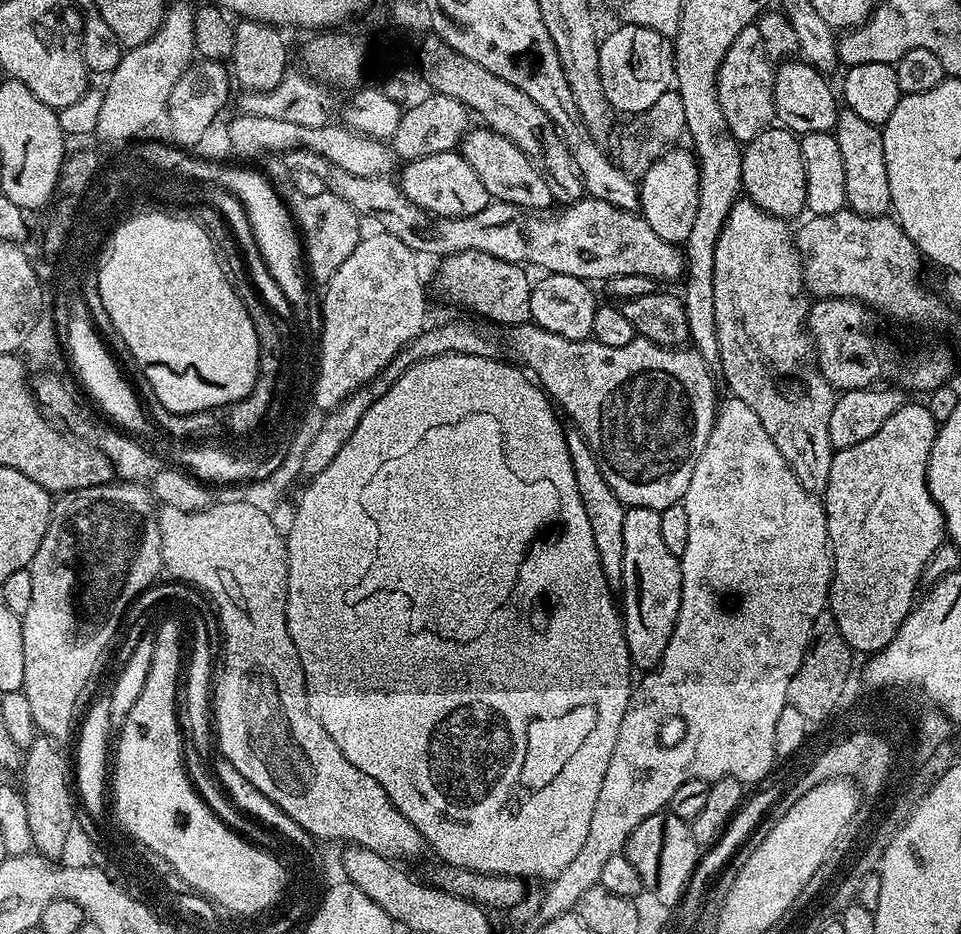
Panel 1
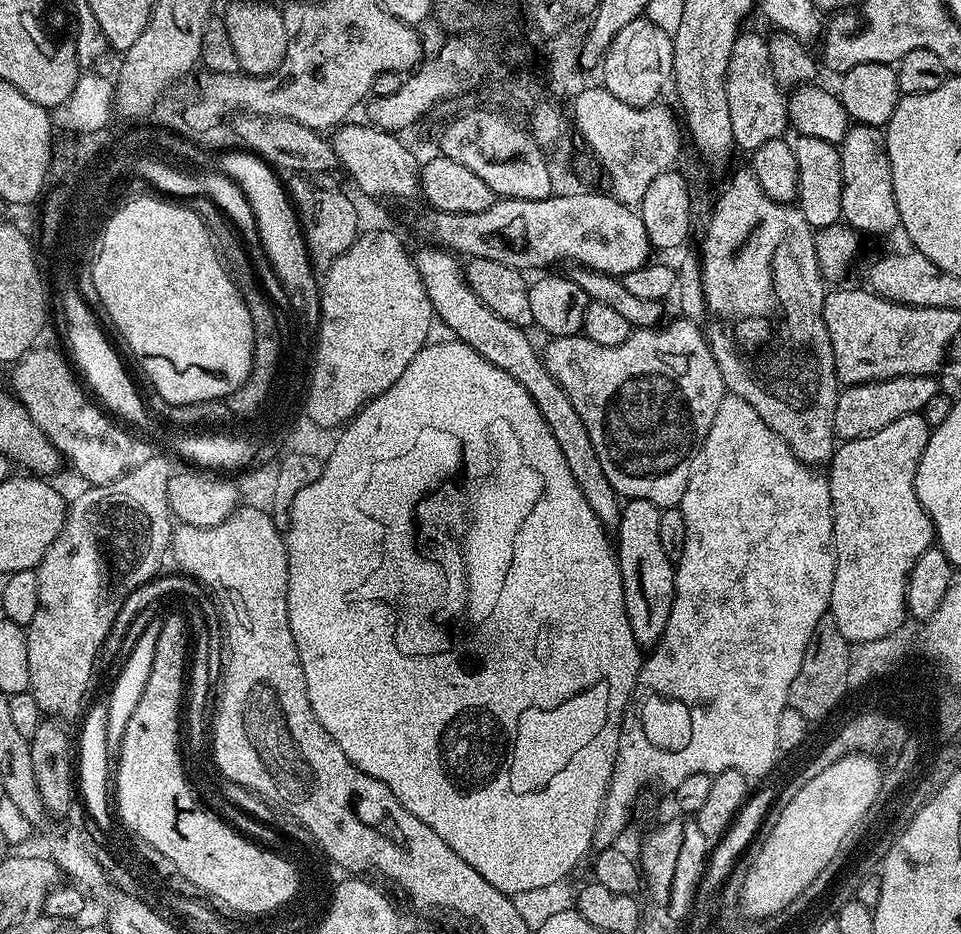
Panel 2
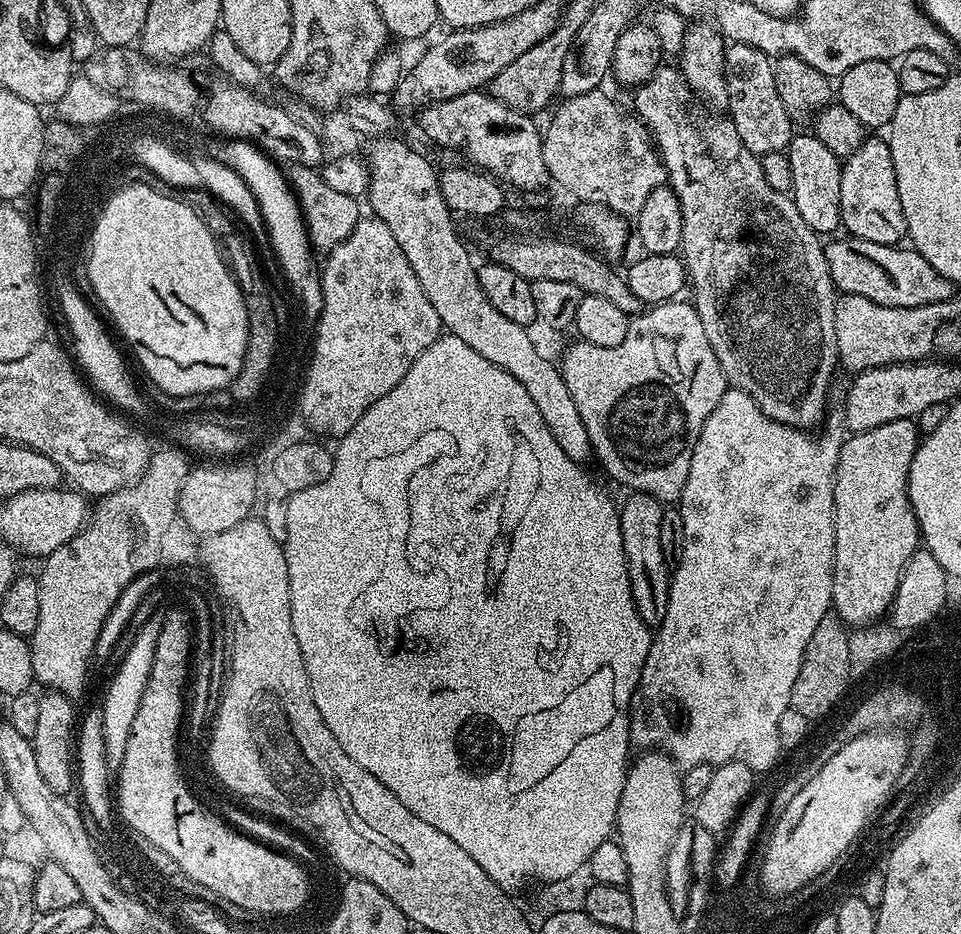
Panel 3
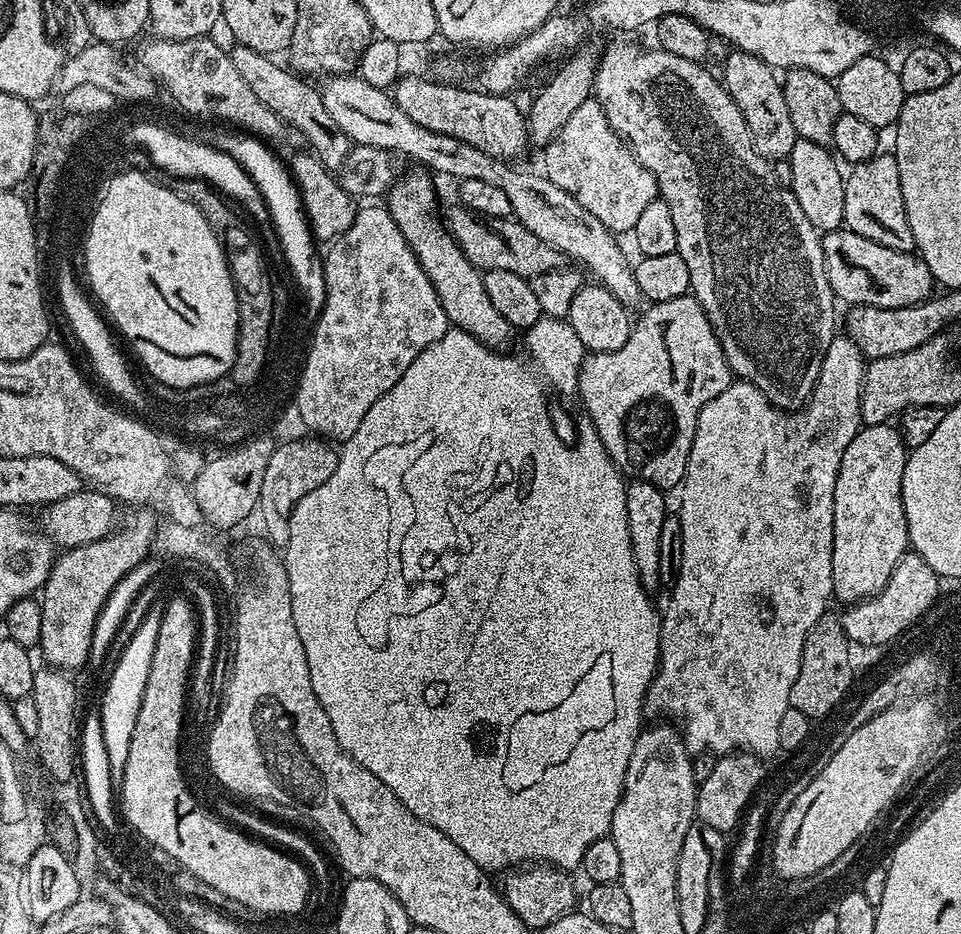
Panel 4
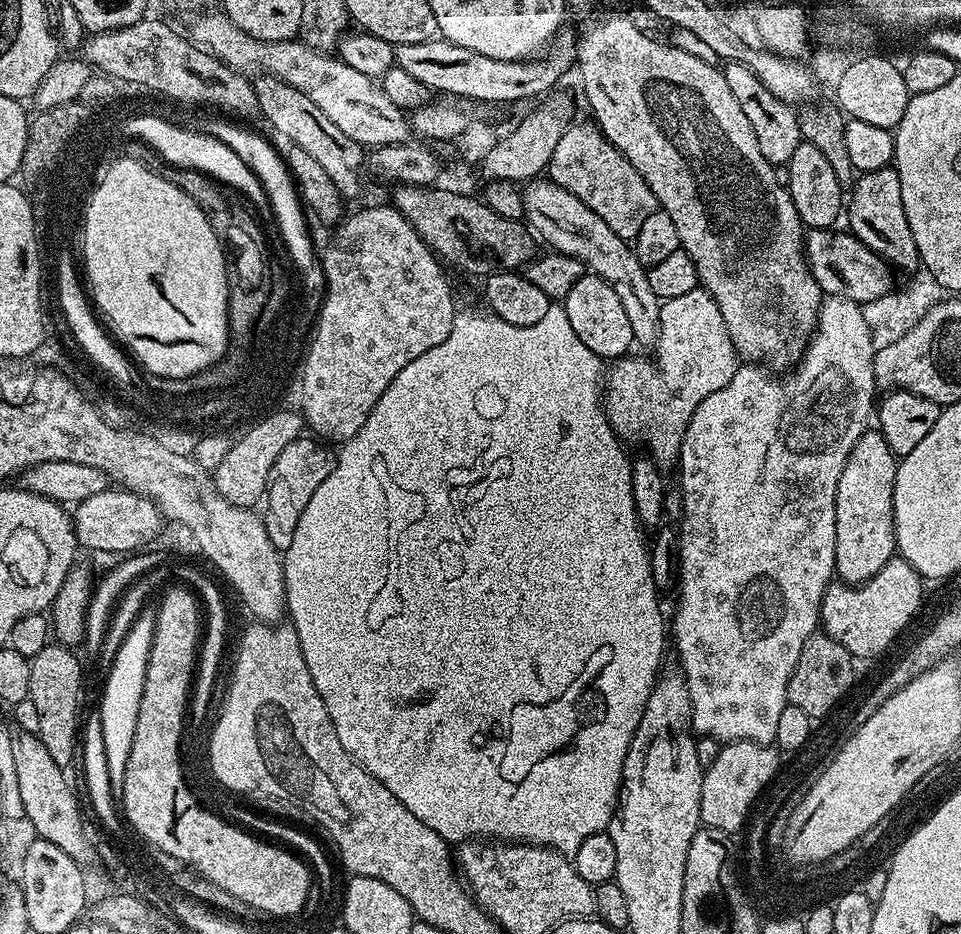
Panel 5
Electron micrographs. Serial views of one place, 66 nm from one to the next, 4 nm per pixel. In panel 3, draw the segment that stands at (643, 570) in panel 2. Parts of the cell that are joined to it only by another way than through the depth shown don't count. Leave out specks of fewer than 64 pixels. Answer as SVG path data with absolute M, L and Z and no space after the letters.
M632 492L625 498L624 504L619 505L620 525L622 526L622 546L626 550L626 566L630 574L630 590L634 594L634 606L638 606L638 614L650 626L658 626L666 614L666 602L668 601L668 586L670 583L670 567L662 552L661 523L665 505L655 500L645 492Z

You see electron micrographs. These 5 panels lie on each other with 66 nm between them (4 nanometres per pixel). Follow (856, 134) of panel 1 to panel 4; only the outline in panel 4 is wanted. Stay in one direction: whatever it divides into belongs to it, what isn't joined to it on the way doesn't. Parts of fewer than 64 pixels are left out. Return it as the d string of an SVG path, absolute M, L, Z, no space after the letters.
M877 151L876 155L866 162L851 165L844 177L844 193L846 210L843 227L854 234L862 234L862 238L870 238L870 242L878 242L878 246L890 246L890 250L912 252L915 249L914 234L910 230L910 222L906 218L906 206L902 202L902 178L898 174L898 162L891 151Z

